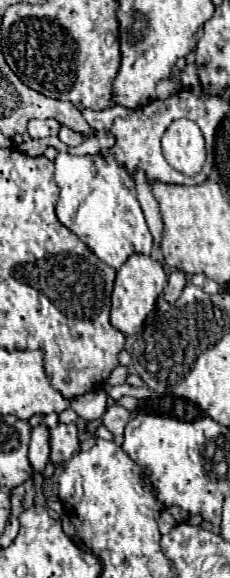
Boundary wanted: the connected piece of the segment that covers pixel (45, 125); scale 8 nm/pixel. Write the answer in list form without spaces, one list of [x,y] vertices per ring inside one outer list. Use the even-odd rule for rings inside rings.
[[[32,119],[32,121],[28,123],[28,133],[30,133],[30,137],[32,137],[32,139],[42,139],[42,137],[56,136],[52,135],[51,123],[47,122],[47,120],[48,119]]]

